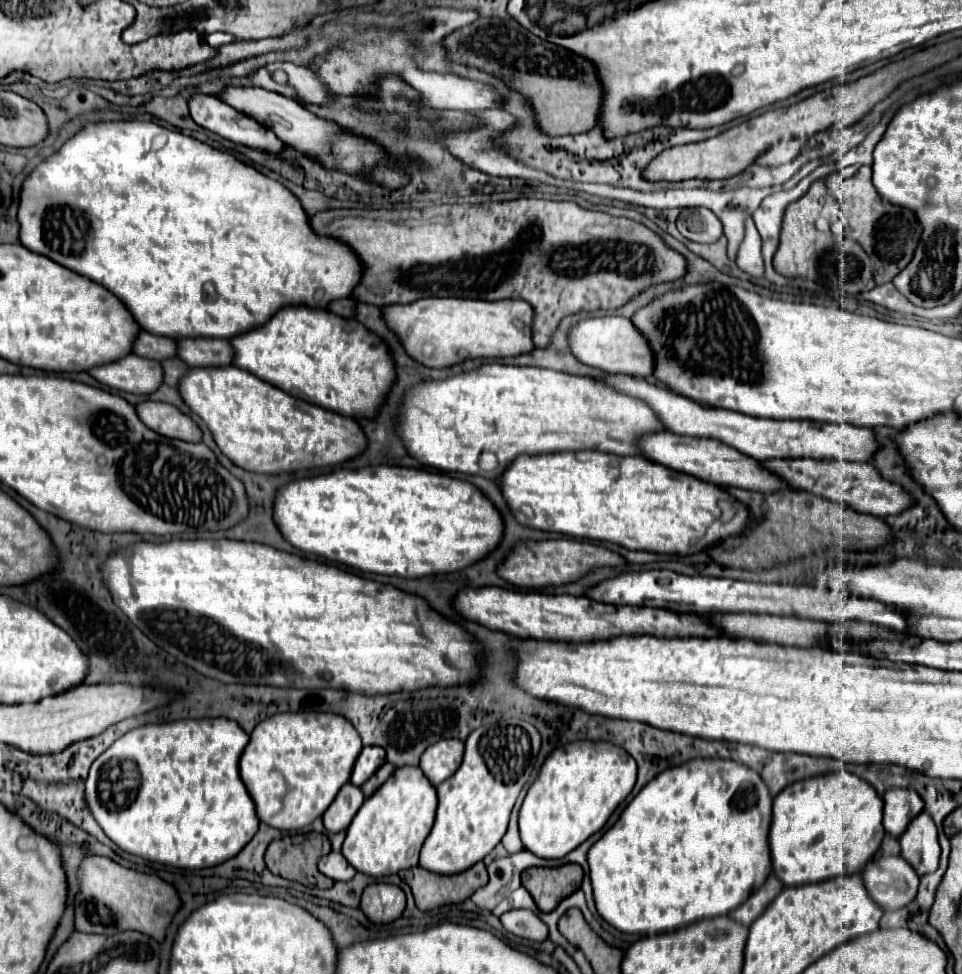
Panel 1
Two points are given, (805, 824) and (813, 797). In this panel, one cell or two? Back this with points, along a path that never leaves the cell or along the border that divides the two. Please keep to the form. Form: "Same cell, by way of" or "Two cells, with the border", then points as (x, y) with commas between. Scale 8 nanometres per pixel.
Same cell, by way of (808, 810)

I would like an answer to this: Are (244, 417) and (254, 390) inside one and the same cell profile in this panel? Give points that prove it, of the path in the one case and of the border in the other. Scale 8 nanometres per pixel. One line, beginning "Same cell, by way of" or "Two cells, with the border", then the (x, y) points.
Same cell, by way of (247, 403)

